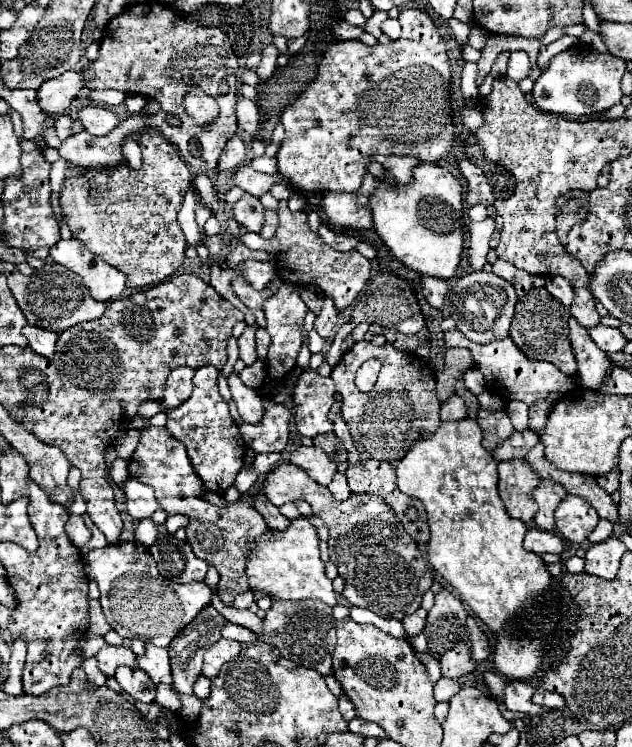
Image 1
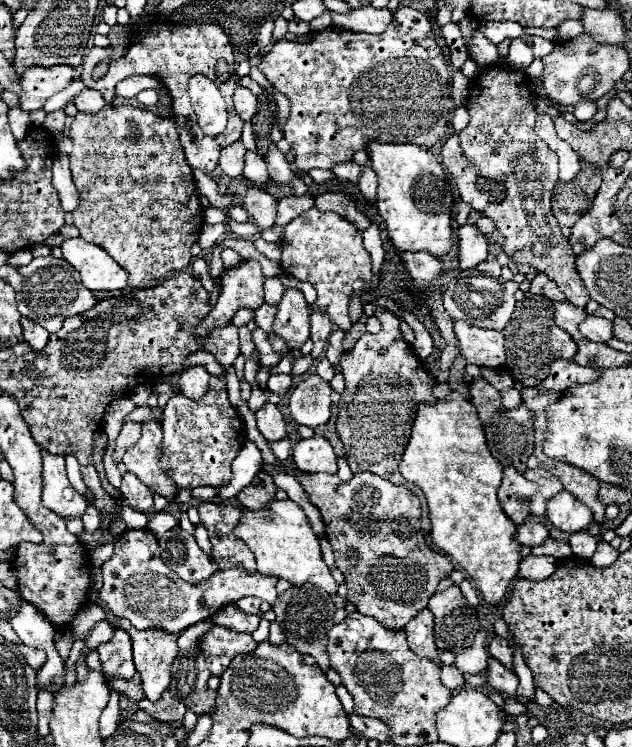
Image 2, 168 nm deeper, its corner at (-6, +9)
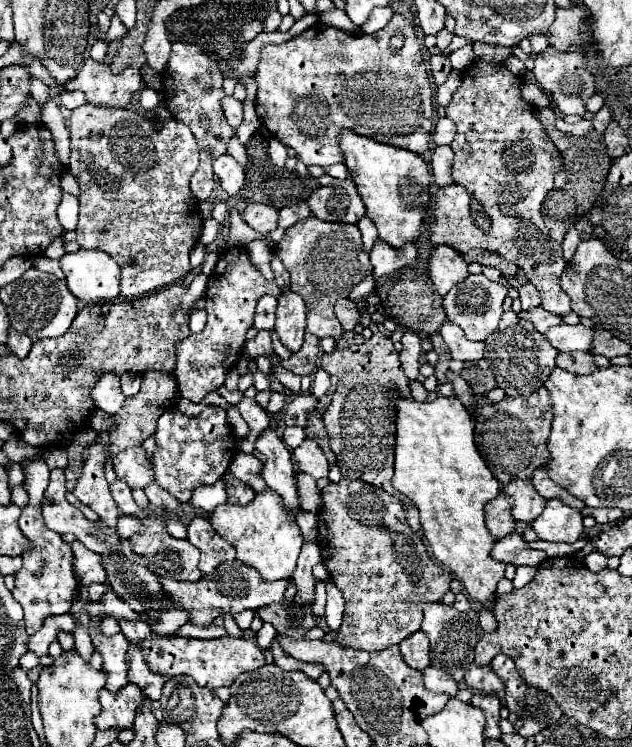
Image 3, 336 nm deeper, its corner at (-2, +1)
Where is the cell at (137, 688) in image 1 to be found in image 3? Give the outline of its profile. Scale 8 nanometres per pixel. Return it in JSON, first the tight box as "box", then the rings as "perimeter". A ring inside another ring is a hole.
{"box":[96,684,140,730],"perimeter":[[[126,684],[120,692],[100,692],[100,704],[102,712],[96,718],[96,726],[100,730],[108,730],[114,726],[132,728],[134,716],[136,716],[136,704],[140,702],[140,688],[136,684]]]}

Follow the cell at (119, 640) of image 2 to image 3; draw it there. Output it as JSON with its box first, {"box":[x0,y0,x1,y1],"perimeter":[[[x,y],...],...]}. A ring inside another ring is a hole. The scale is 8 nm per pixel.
{"box":[90,624,128,692],"perimeter":[[[90,624],[90,634],[96,650],[104,658],[102,672],[106,674],[106,690],[118,692],[128,684],[128,662],[126,662],[128,640],[122,634],[106,638],[100,634],[96,624]]]}

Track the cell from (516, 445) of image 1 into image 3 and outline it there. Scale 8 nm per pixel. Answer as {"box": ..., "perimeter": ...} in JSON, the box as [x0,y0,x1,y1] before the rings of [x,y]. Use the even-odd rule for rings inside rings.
{"box":[474,388,552,486],"perimeter":[[[538,388],[530,396],[510,398],[506,396],[502,402],[490,404],[484,396],[476,396],[478,414],[474,418],[474,434],[480,456],[486,460],[492,474],[506,486],[514,478],[532,480],[532,472],[538,466],[546,466],[548,448],[546,440],[550,436],[552,408],[550,408],[550,392],[548,388]]]}

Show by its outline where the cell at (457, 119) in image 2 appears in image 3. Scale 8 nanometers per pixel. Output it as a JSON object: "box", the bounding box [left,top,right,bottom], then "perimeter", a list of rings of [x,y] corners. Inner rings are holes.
{"box":[434,118,456,144],"perimeter":[[[438,118],[436,122],[436,130],[434,130],[434,144],[450,144],[450,140],[454,140],[454,134],[456,134],[456,124],[450,120],[450,118]]]}

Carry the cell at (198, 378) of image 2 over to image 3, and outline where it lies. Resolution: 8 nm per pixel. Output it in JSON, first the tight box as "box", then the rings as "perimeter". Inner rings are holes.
{"box":[174,248,282,402],"perimeter":[[[230,248],[222,252],[216,268],[216,274],[210,274],[206,286],[206,314],[208,322],[200,334],[190,334],[176,344],[176,370],[174,378],[182,398],[190,402],[202,402],[206,394],[218,390],[224,384],[224,374],[232,368],[244,348],[244,334],[254,324],[256,302],[264,294],[278,296],[282,290],[274,280],[266,280],[256,266],[248,260],[244,248]]]}

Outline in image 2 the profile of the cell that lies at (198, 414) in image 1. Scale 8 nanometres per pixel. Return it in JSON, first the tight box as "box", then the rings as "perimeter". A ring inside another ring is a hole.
{"box":[160,376,246,490],"perimeter":[[[212,376],[208,392],[200,400],[190,400],[182,394],[172,396],[164,406],[160,424],[164,430],[160,468],[180,490],[228,484],[232,478],[230,464],[246,440],[246,428],[238,410],[228,402],[224,378]]]}

